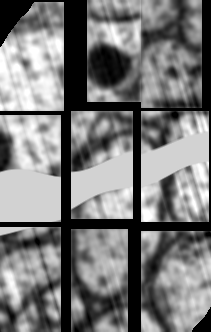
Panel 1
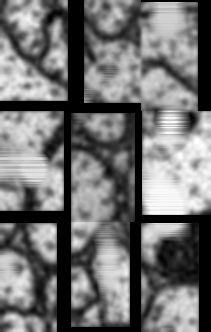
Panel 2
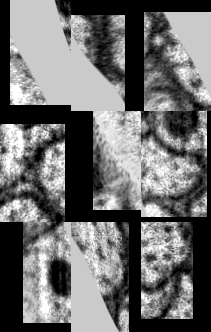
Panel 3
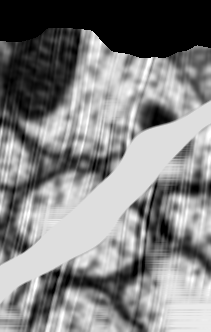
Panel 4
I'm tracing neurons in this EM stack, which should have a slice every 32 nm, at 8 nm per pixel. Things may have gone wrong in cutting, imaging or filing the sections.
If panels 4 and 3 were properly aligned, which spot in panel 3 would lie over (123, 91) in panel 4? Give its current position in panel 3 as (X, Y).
(41, 305)

